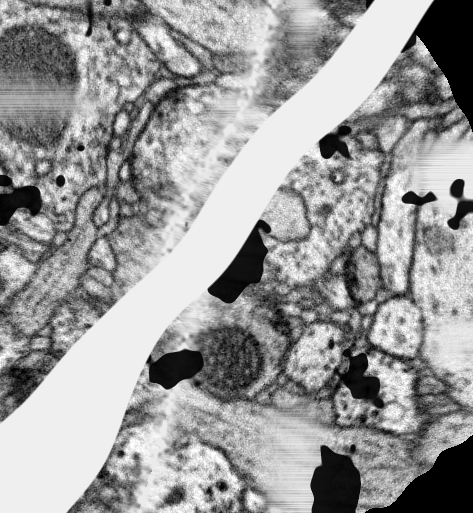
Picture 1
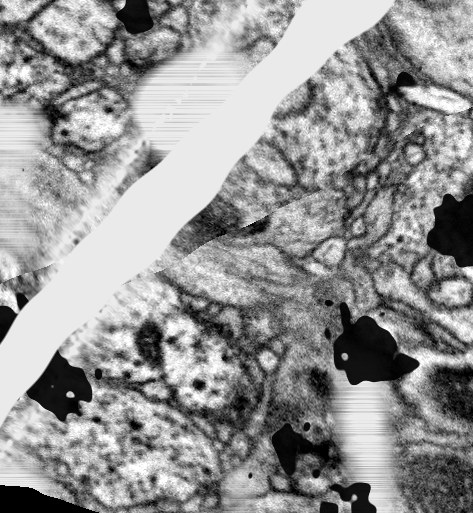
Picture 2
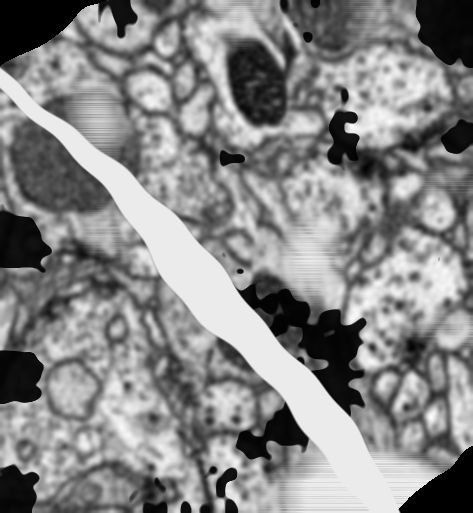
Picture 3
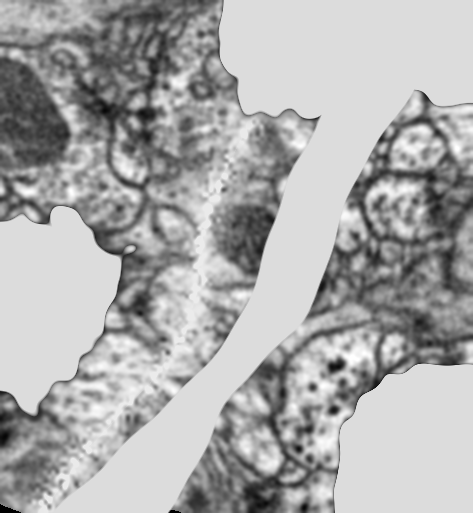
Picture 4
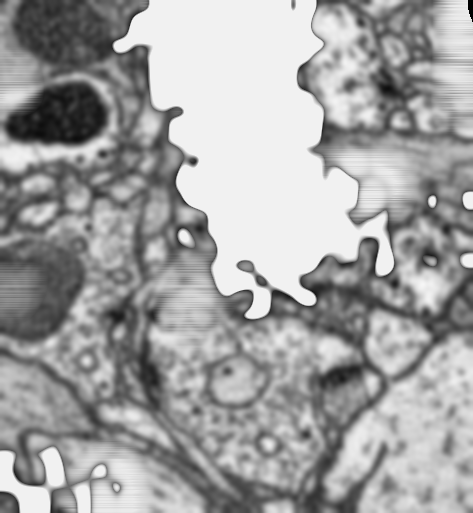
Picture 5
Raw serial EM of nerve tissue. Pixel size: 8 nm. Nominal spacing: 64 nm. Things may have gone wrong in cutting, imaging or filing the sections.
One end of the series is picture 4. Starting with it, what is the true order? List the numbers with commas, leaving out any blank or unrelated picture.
4, 3, 5, 1, 2

